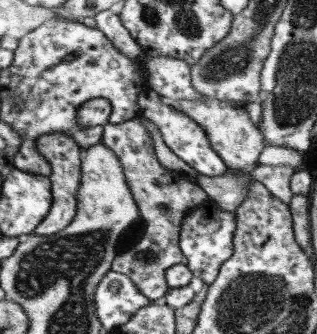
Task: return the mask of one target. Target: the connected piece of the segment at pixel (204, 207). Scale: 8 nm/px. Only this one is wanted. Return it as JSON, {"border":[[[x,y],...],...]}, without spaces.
{"border":[[[208,198],[202,205],[192,207],[180,223],[178,247],[185,258],[185,265],[193,277],[199,278],[203,284],[211,284],[216,279],[219,266],[233,253],[232,237],[235,231],[235,216],[230,211],[221,211]]]}

